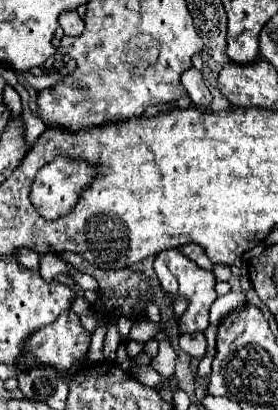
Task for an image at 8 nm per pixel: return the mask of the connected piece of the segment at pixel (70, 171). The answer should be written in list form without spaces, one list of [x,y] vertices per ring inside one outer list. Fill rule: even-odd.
[[[55,157],[51,163],[41,167],[37,173],[33,187],[31,187],[31,203],[45,219],[59,219],[73,211],[81,193],[93,183],[97,177],[97,169],[85,159],[71,159],[71,157]]]

